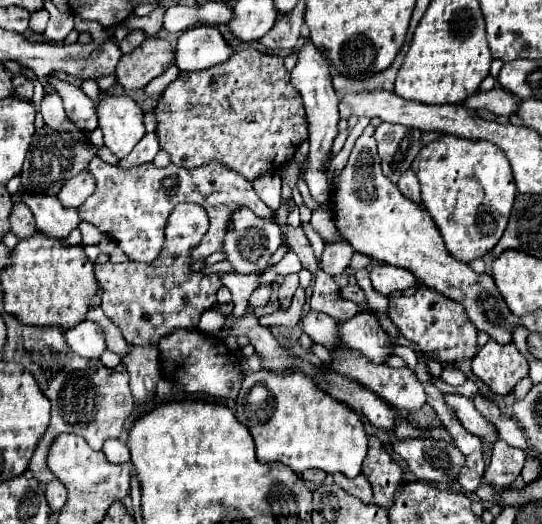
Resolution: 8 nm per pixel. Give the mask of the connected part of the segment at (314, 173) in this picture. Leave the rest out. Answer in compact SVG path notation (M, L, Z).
M311 40L305 42L305 46L299 50L299 60L297 66L291 72L291 84L297 88L297 92L303 98L305 104L305 112L307 112L307 122L309 122L309 168L303 174L303 180L307 182L309 190L311 190L311 198L317 204L325 204L329 200L329 180L325 176L323 170L323 162L327 158L327 154L331 152L331 142L337 136L337 122L339 122L339 112L337 112L337 102L339 96L333 90L331 84L331 72L329 72L329 60L327 56L323 56L323 52L319 52Z

